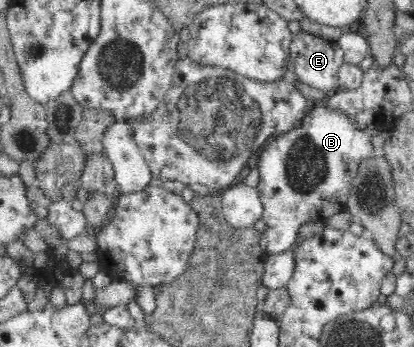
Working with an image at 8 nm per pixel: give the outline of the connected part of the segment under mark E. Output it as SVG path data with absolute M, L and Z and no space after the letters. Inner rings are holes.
M301 31L293 35L289 55L300 83L329 93L339 89L339 71L345 62L338 43Z

